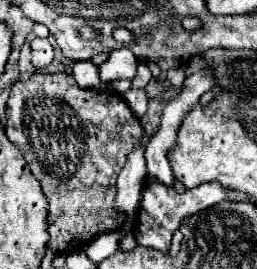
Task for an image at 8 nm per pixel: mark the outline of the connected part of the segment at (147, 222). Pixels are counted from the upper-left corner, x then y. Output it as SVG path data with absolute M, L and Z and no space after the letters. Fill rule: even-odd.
M148 182L144 186L142 192L142 202L140 202L140 210L138 210L138 222L136 222L136 240L140 246L150 246L156 250L170 250L170 242L172 242L172 234L178 230L182 218L192 216L196 212L202 212L218 202L222 202L226 198L224 188L218 182L208 182L186 190L182 194L178 194L174 188L166 188L158 182Z

